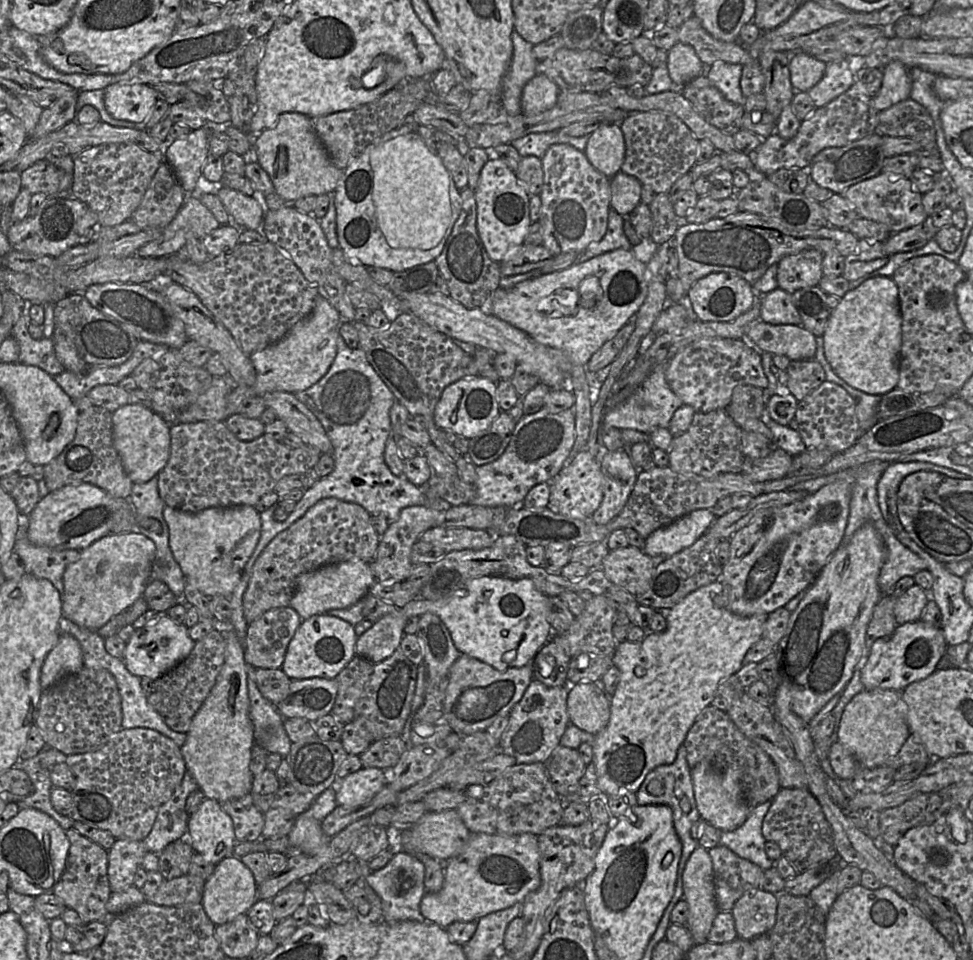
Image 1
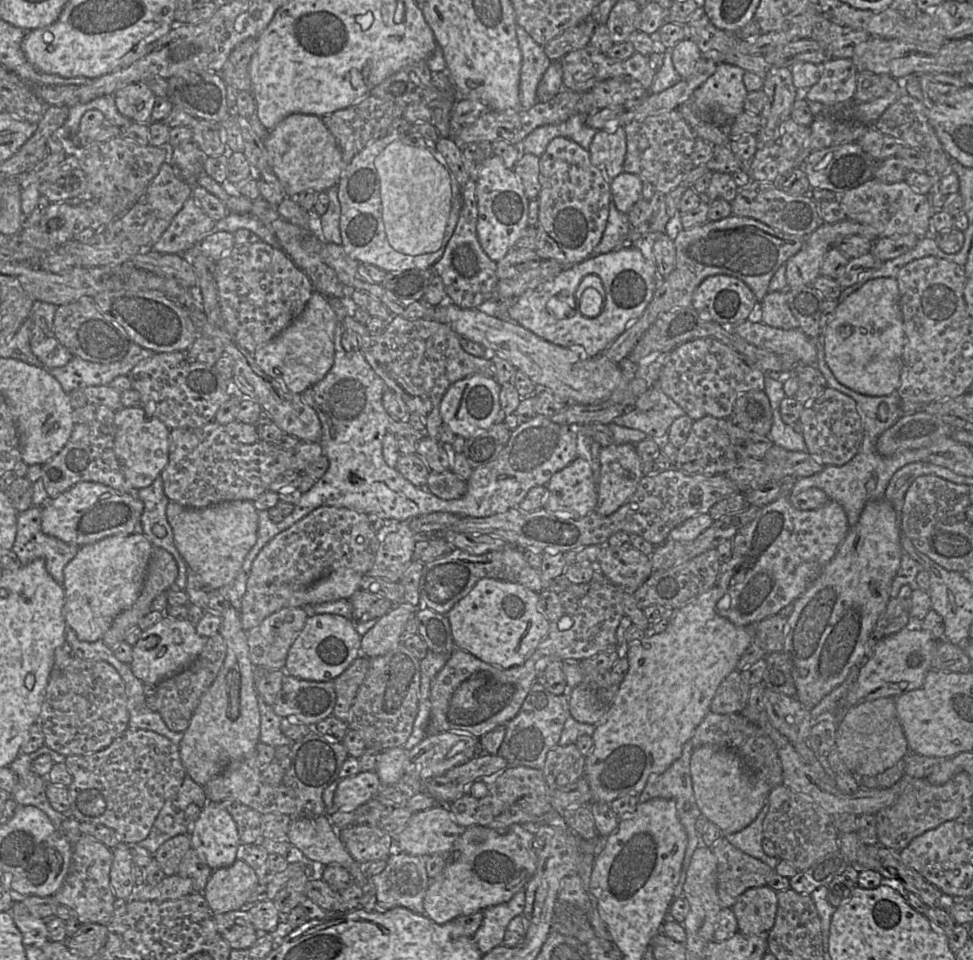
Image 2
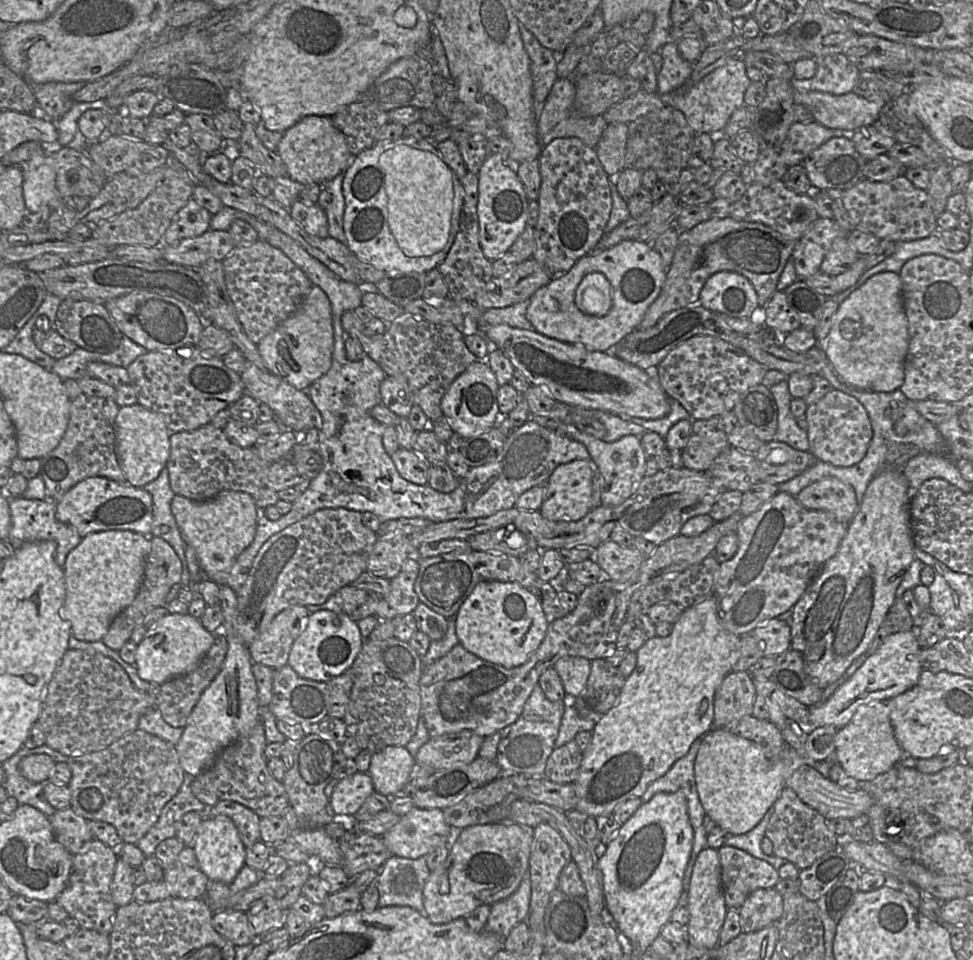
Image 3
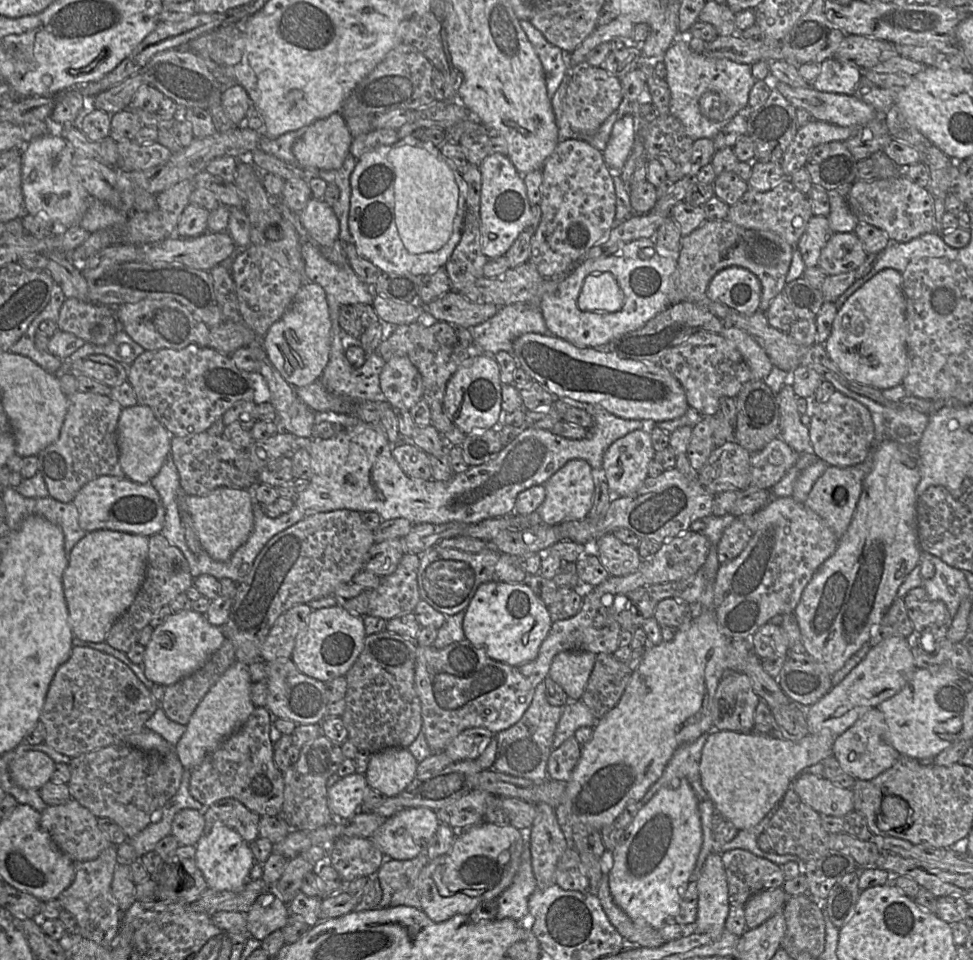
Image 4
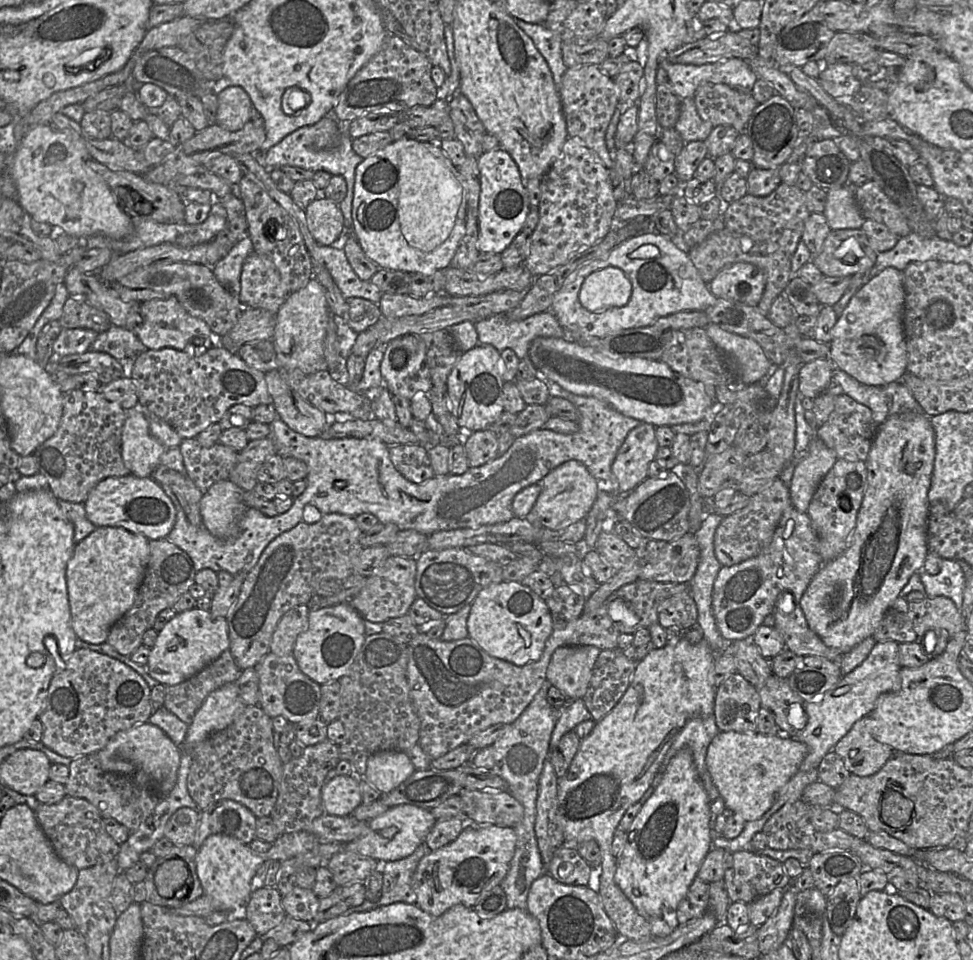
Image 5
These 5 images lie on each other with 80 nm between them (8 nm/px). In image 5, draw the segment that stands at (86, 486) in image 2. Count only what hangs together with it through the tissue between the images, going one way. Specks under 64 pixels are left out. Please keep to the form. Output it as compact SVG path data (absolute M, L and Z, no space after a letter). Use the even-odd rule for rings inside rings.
M132 474L120 477L107 477L97 483L89 492L83 504L86 517L94 526L121 527L134 534L142 534L148 540L166 538L172 530L176 519L174 504L162 487L151 477L139 478Z

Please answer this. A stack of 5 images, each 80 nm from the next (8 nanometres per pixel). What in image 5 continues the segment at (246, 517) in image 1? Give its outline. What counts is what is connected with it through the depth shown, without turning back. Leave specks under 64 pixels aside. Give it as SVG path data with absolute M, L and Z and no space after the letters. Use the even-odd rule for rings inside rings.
M226 480L212 484L199 503L202 523L215 537L227 539L237 532L237 524L244 514L244 490Z

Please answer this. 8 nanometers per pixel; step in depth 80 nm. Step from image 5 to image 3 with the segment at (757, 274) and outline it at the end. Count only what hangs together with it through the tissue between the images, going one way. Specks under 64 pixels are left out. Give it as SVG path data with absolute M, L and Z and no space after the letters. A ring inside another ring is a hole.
M720 271L709 277L700 292L698 303L714 314L749 319L759 306L751 282L731 271Z

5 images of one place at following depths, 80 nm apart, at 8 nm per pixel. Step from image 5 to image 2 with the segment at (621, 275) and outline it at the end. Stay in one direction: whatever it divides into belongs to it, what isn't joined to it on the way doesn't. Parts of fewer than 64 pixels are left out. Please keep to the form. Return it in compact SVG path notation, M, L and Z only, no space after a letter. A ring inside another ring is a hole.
M589 274L582 279L575 293L575 302L582 315L588 318L594 318L601 313L605 290L598 275Z

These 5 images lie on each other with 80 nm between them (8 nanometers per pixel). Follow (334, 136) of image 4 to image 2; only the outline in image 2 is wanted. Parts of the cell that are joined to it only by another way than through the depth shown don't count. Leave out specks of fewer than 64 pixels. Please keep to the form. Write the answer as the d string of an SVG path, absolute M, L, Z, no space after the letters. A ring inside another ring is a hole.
M294 113L285 117L263 140L271 158L271 171L277 176L288 197L303 191L327 191L338 184L347 164L331 132L315 115Z

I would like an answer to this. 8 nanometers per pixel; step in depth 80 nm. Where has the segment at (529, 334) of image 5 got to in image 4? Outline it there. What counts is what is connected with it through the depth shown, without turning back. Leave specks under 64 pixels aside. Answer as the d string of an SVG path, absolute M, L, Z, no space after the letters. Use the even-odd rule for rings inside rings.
M515 303L500 307L497 313L474 327L468 328L473 337L473 355L495 355L506 351L513 355L513 342L526 333L549 333L539 306Z

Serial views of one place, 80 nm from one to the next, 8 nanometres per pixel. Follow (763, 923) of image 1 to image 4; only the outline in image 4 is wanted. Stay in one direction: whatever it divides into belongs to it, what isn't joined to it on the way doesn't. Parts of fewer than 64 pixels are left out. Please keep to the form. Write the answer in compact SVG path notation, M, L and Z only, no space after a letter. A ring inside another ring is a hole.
M782 888L759 892L744 905L746 929L754 929L783 910L787 895Z

